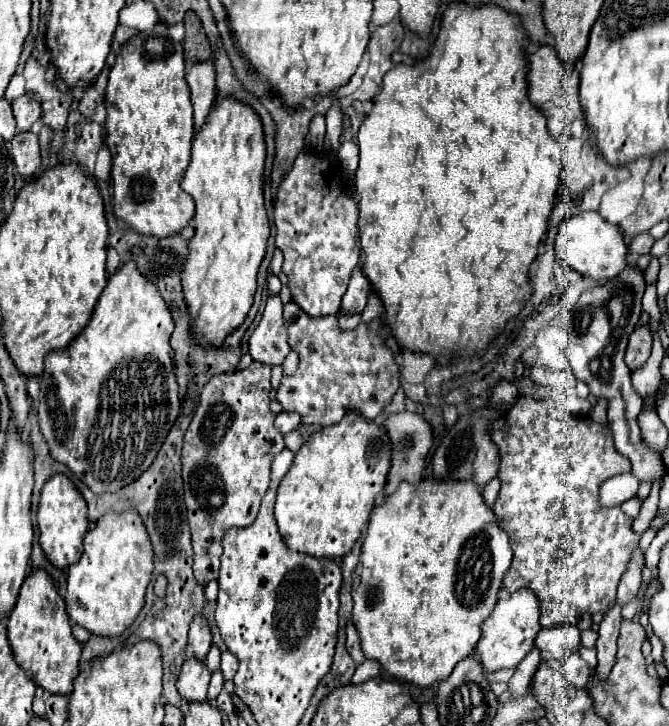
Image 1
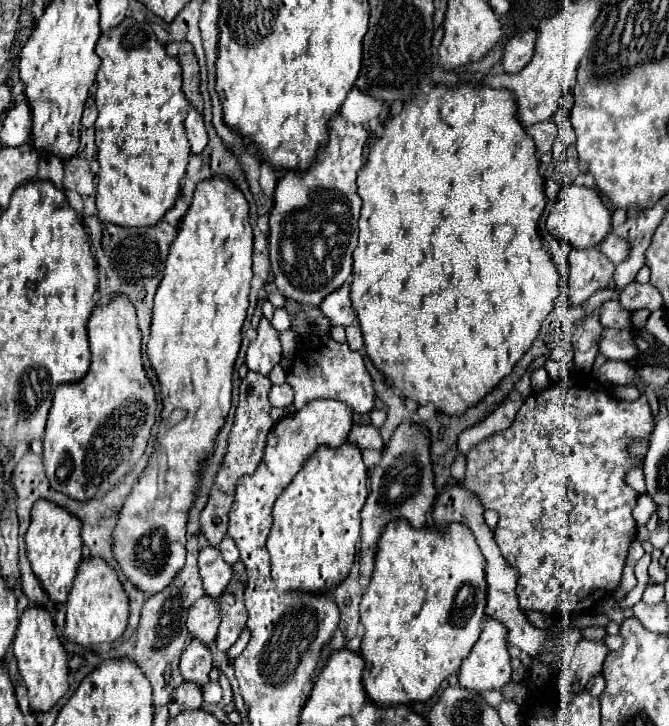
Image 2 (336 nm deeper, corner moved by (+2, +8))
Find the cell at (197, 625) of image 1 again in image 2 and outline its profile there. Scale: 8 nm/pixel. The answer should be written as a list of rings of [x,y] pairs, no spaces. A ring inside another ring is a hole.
[[[204,542],[198,554],[198,568],[204,582],[204,592],[218,600],[226,588],[226,582],[232,578],[232,566],[222,558],[220,548]]]

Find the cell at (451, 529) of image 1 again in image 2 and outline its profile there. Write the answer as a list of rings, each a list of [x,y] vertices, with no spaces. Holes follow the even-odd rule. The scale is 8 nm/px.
[[[390,524],[390,528],[386,528],[386,532],[382,532],[382,540],[380,540],[378,552],[376,552],[376,566],[374,566],[372,582],[364,590],[364,596],[360,602],[360,622],[364,626],[360,656],[366,662],[362,682],[364,682],[364,690],[366,690],[368,698],[378,706],[398,706],[398,704],[430,700],[436,694],[436,690],[440,688],[440,684],[450,674],[458,672],[462,658],[476,644],[478,634],[480,634],[480,624],[486,620],[484,608],[486,608],[486,580],[484,580],[484,572],[482,572],[482,554],[478,552],[478,544],[474,544],[474,536],[470,536],[470,532],[466,532],[466,524],[450,524],[450,528],[444,534],[430,530],[430,528],[422,528],[422,530],[414,532],[414,528],[406,528],[406,524]]]

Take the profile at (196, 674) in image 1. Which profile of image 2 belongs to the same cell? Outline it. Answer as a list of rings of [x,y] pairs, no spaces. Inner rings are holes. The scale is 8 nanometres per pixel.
[[[202,596],[190,606],[186,626],[192,638],[200,638],[204,644],[214,642],[220,626],[220,604],[210,596]]]

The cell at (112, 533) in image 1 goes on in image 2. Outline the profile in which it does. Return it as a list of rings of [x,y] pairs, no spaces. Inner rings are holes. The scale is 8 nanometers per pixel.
[[[84,560],[68,596],[64,638],[84,648],[100,642],[114,642],[126,630],[128,612],[128,598],[116,578],[116,570],[112,570],[104,560]]]

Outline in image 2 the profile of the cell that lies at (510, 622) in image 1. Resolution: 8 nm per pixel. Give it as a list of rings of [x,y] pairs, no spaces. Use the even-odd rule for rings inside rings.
[[[484,620],[482,622],[482,632],[476,644],[472,646],[470,654],[462,660],[460,672],[458,672],[458,682],[462,688],[472,690],[472,692],[486,692],[486,690],[500,690],[512,680],[512,668],[510,668],[510,654],[508,654],[508,642],[504,636],[504,628],[498,620]]]

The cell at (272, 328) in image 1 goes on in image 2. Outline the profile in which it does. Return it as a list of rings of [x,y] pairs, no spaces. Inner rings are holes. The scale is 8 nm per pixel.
[[[266,318],[260,320],[256,330],[258,330],[258,338],[248,346],[246,366],[252,372],[268,376],[270,370],[282,358],[282,346],[280,346],[280,340],[278,340],[278,332],[272,328],[272,324]]]

